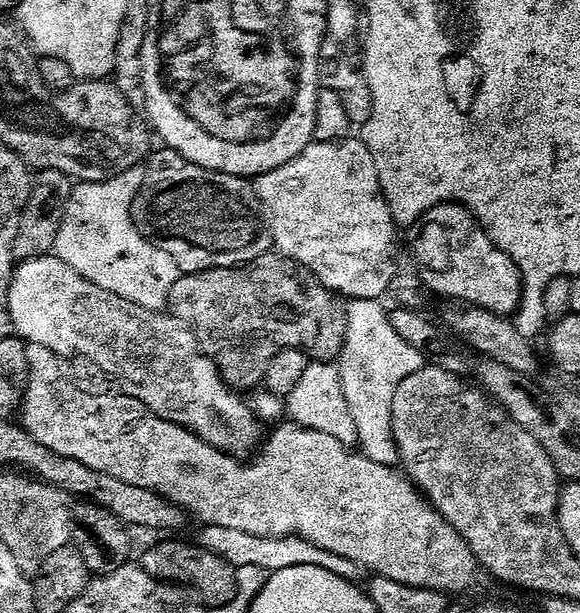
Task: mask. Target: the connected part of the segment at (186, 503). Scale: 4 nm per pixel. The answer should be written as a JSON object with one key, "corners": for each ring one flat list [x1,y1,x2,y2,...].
{"corners":[[28,344,27,349,28,391,24,394,22,405,22,417,24,416,22,426,38,442,42,442,42,446,46,446,46,450,54,450,54,454,62,454,62,458,74,458,78,462,82,462,82,466,90,466,90,470,98,470,102,474,110,474,110,478,118,478,118,482,126,482,130,486,142,486,154,490,159,496,167,498,171,504,177,504,179,508,183,508,189,517,197,516,201,520,199,522,201,525,226,526,229,530,243,530,245,534,254,534,263,540,282,540,286,536,297,536,300,540,310,542,316,548,321,548,330,554,342,557,344,560,354,562,361,569,369,568,369,573,393,579,394,582,402,583,403,586,426,588,445,594,453,594,452,592,464,592,467,588,474,587,476,575,481,575,482,569,476,562,476,556,470,550,468,543,462,538,462,534,458,534,458,530,454,530,454,526,450,526,450,522,446,522,443,514,436,511,428,503,424,493,408,479,403,471,397,470,395,467,372,462,370,458,364,457,359,450,353,450,349,445,343,444,342,441,330,434,322,434,318,430,303,428,301,424,284,422,273,427,276,429,273,430,268,445,266,445,266,440,263,445,263,448,265,447,264,453,257,460,249,459,247,462,241,462,237,457,228,456,224,452,218,451,217,448,210,446,202,438,198,438,194,433,189,432,188,429,169,420,158,418,146,406,142,406,142,402,125,396,119,391,99,392,96,388,80,388,80,372,72,365,75,363,71,359,50,351,46,346]]}

